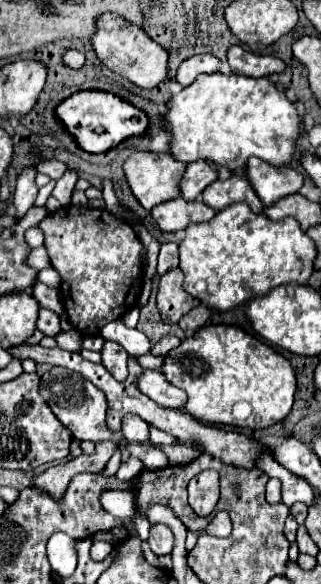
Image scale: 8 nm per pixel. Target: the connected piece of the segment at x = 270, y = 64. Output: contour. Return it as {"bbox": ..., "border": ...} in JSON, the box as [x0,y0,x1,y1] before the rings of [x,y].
{"bbox":[228,46,286,78],"border":[[[230,46],[228,48],[228,64],[236,74],[250,76],[250,78],[260,78],[260,76],[270,76],[276,72],[282,72],[286,64],[274,56],[258,56],[252,54],[250,50],[242,46]]]}

